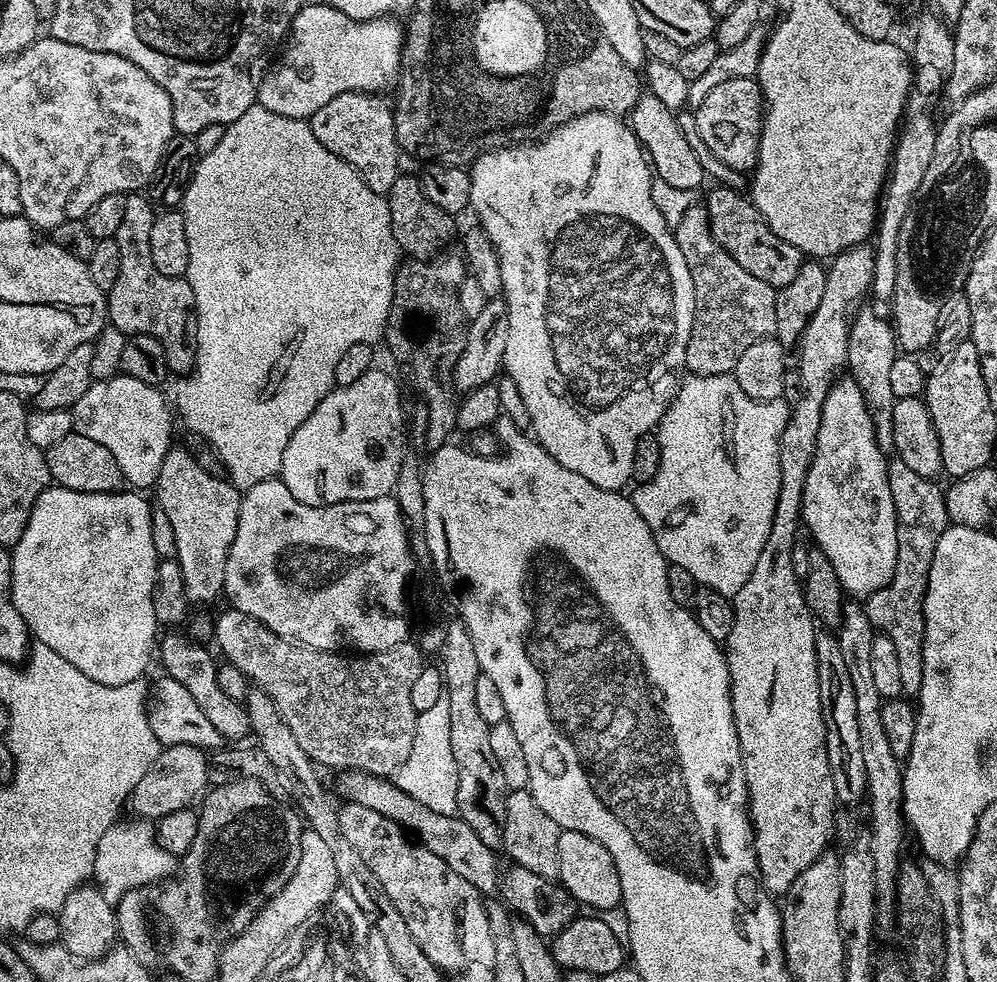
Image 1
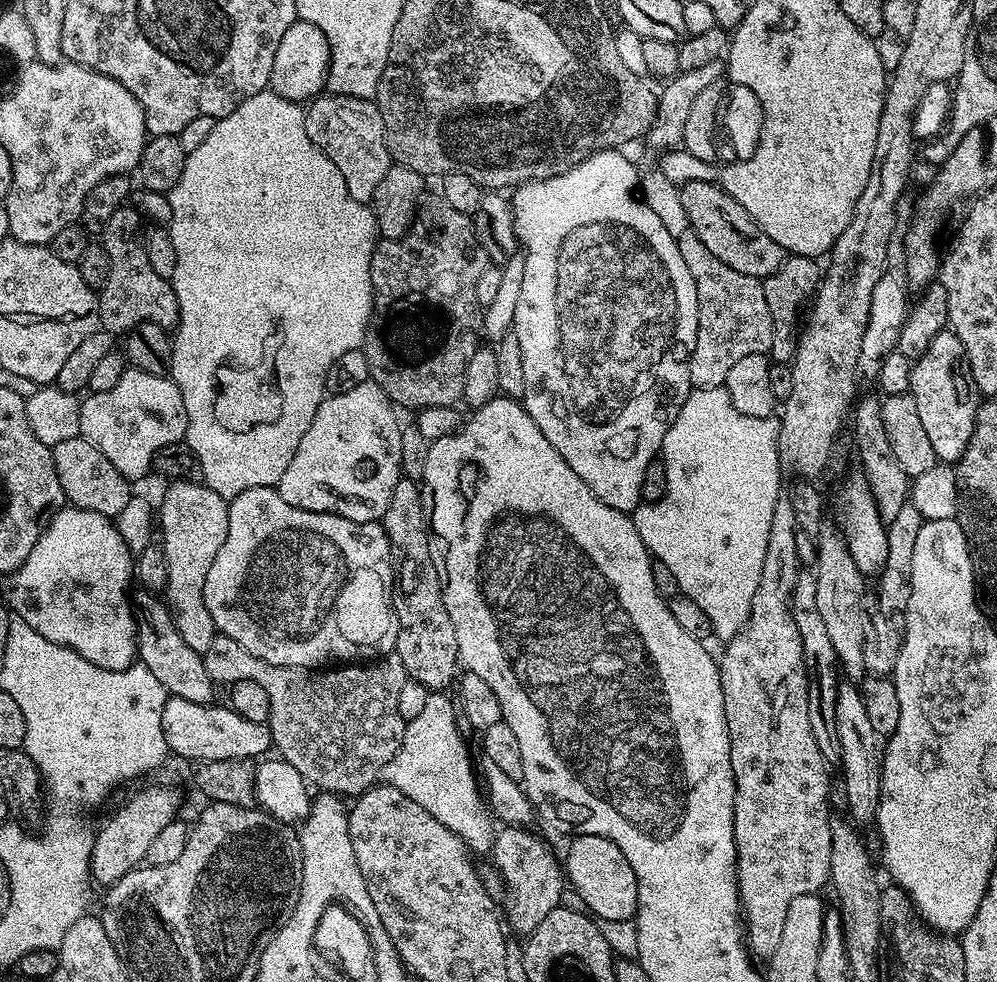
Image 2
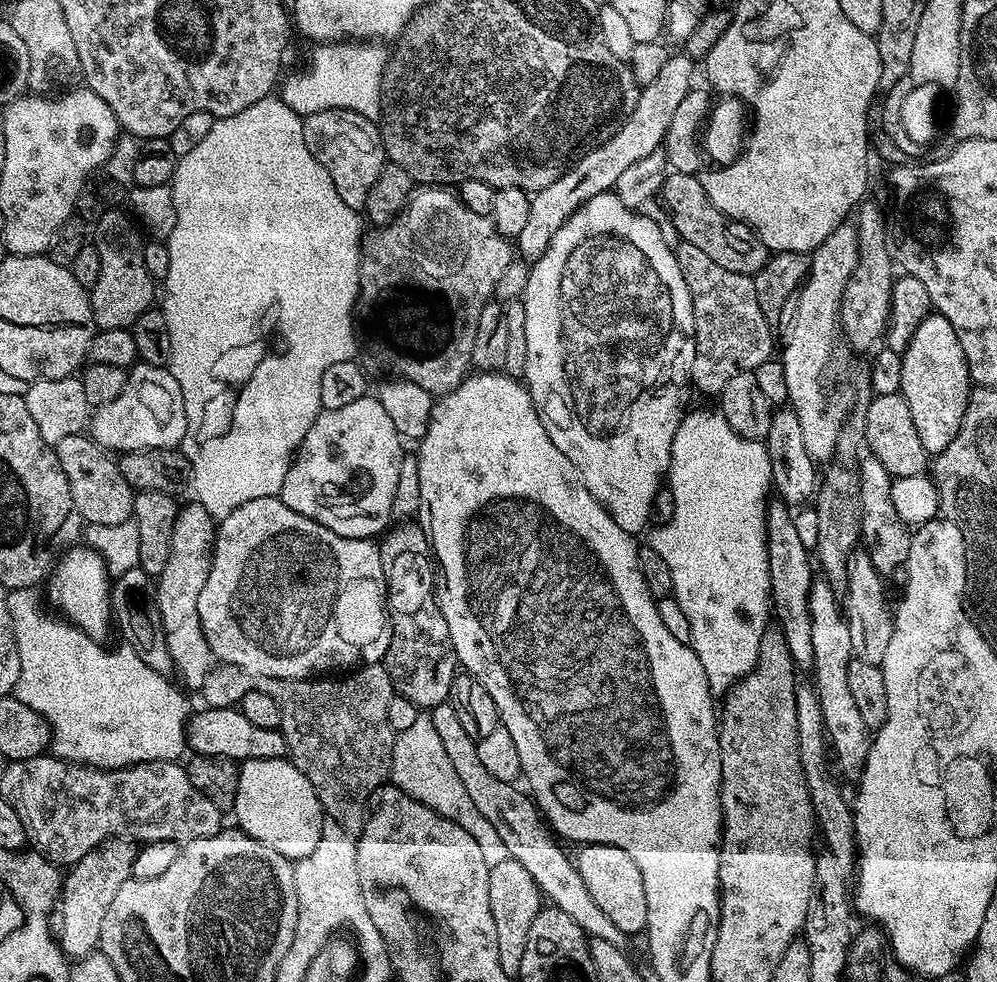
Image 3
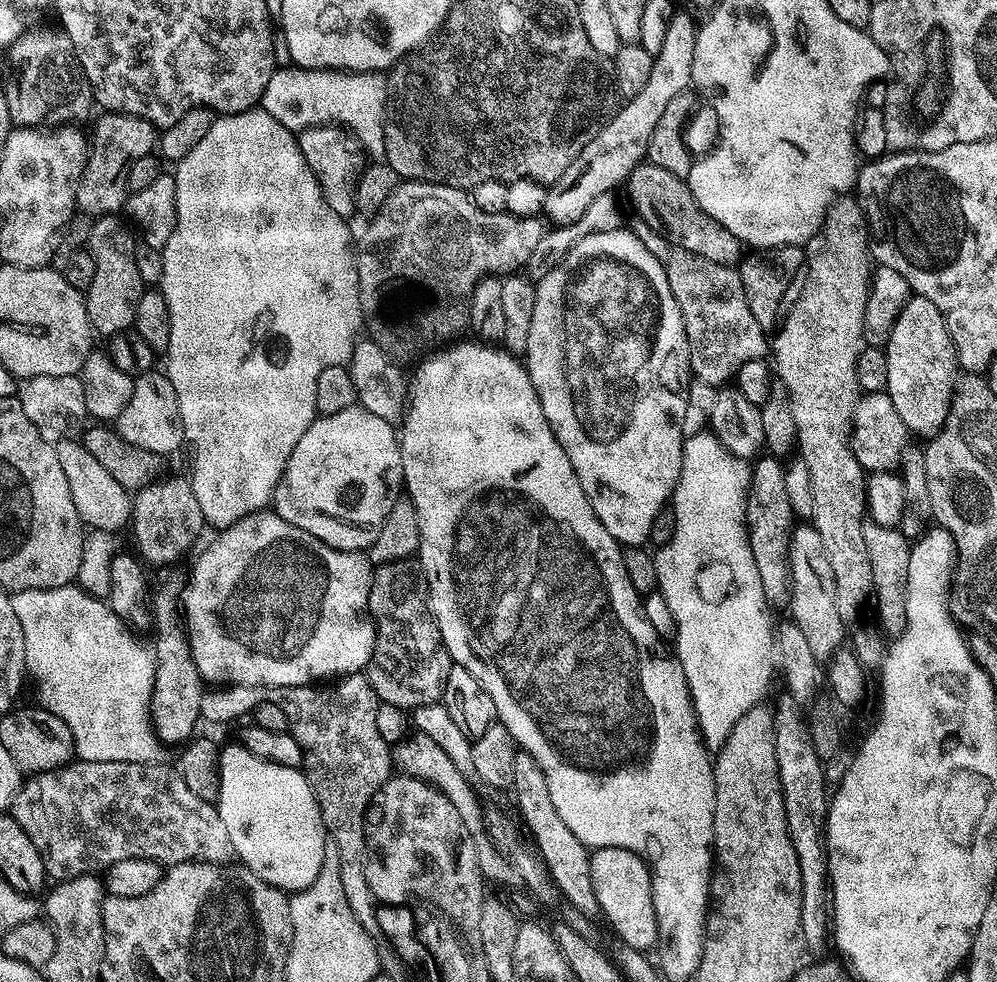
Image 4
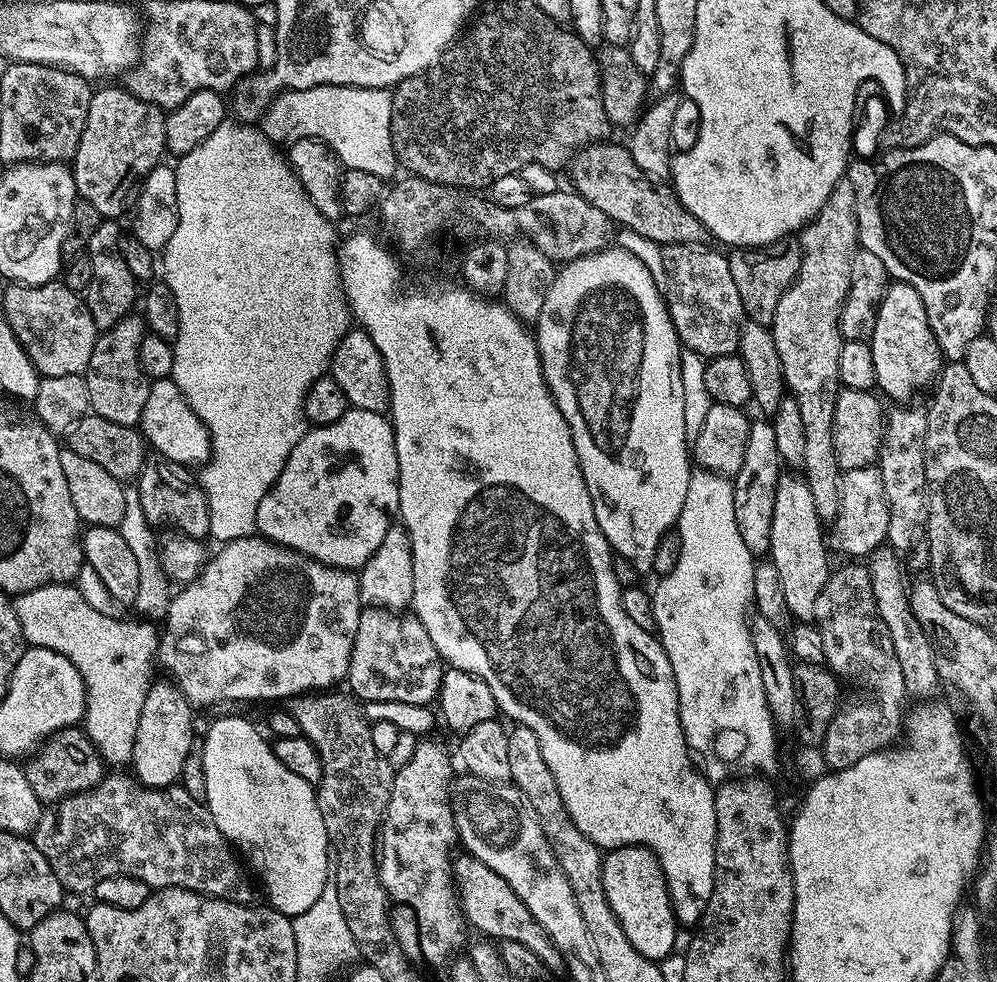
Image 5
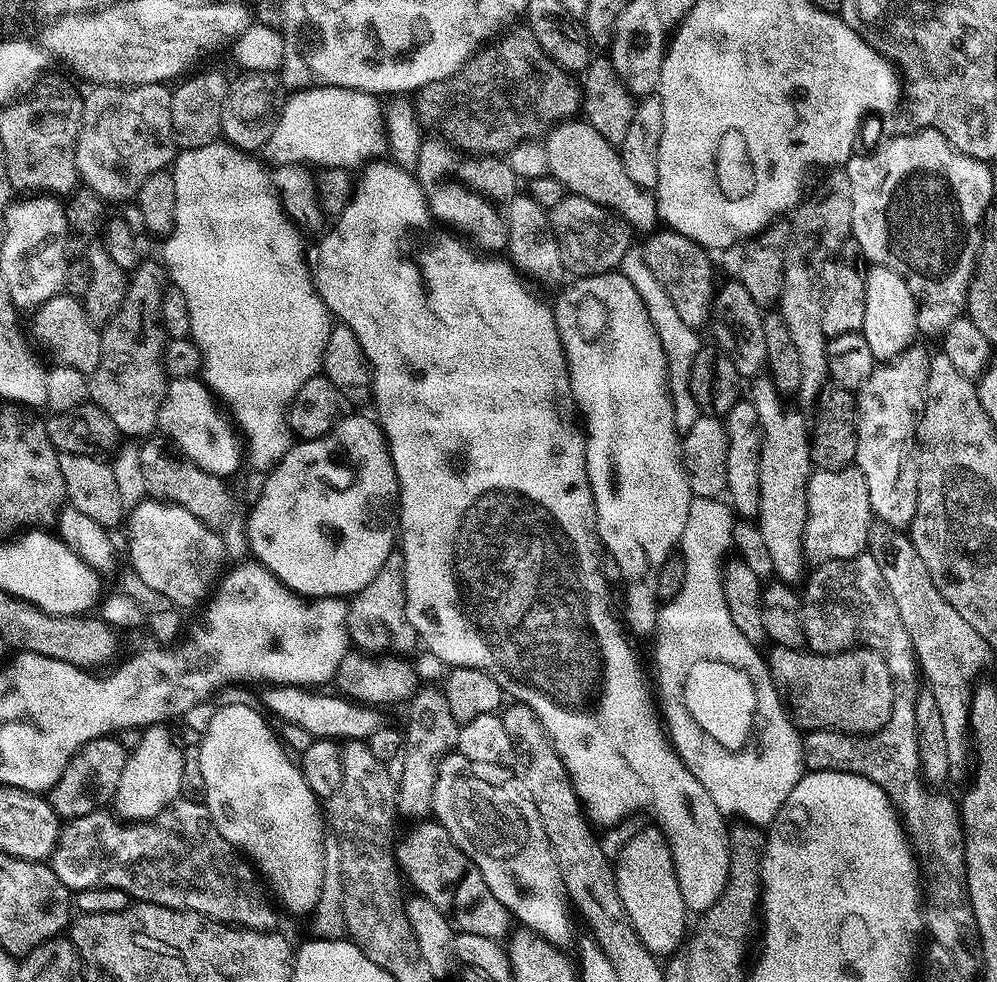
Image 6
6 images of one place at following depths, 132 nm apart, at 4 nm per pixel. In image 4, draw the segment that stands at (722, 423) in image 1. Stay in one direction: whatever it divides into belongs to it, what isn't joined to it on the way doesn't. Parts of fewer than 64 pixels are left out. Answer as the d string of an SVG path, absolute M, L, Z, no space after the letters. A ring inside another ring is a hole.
M705 430L687 437L682 450L682 474L676 483L676 491L673 492L670 501L670 506L676 515L676 533L666 547L655 553L658 591L662 594L662 598L666 598L666 606L670 606L670 614L674 614L674 622L676 623L674 655L686 674L686 682L692 695L692 705L696 715L696 727L699 728L700 736L709 753L712 754L720 751L740 719L763 701L760 699L767 694L768 687L772 684L772 670L774 674L774 619L772 620L771 614L768 613L770 605L766 594L762 594L762 582L758 578L758 566L754 566L754 554L750 554L748 527L746 526L746 498L748 497L748 488L751 486L751 478L752 469L749 461L730 454L730 450L726 450L711 431Z

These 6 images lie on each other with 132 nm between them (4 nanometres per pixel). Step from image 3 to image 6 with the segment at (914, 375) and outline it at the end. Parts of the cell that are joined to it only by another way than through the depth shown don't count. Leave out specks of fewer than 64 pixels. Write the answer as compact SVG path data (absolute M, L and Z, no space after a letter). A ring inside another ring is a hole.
M873 264L863 273L864 285L866 286L866 322L863 326L863 334L870 350L874 350L874 358L877 362L883 362L895 356L905 355L912 344L912 339L917 339L916 310L917 303L910 286L894 270L890 270L884 264Z

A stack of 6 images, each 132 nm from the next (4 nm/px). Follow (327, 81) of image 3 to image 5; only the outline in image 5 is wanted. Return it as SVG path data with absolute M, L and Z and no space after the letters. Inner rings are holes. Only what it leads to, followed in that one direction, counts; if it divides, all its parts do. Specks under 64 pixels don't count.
M323 84L306 90L282 92L268 107L262 121L267 140L287 146L299 140L320 140L335 154L345 169L366 170L387 181L398 172L392 145L392 92L387 88L355 88Z

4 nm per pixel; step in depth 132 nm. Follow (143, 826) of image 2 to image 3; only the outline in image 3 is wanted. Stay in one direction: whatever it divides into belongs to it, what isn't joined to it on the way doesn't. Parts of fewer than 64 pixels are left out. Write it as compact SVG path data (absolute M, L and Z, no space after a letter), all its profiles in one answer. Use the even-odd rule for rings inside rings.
M113 838L105 844L99 844L94 851L86 854L86 858L67 869L58 901L58 943L65 957L88 956L99 949L106 910L110 910L110 902L117 896L122 882L133 879L132 867L137 851L137 845L131 839Z

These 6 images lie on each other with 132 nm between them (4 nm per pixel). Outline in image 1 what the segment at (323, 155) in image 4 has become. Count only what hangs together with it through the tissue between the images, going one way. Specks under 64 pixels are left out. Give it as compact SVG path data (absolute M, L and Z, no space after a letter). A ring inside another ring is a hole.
M370 92L338 94L338 98L330 98L322 110L311 116L310 123L314 138L318 138L318 142L330 150L330 154L338 154L338 158L349 164L362 178L362 182L370 186L370 190L386 194L402 175L402 153L396 140L392 108L384 98L383 95Z

